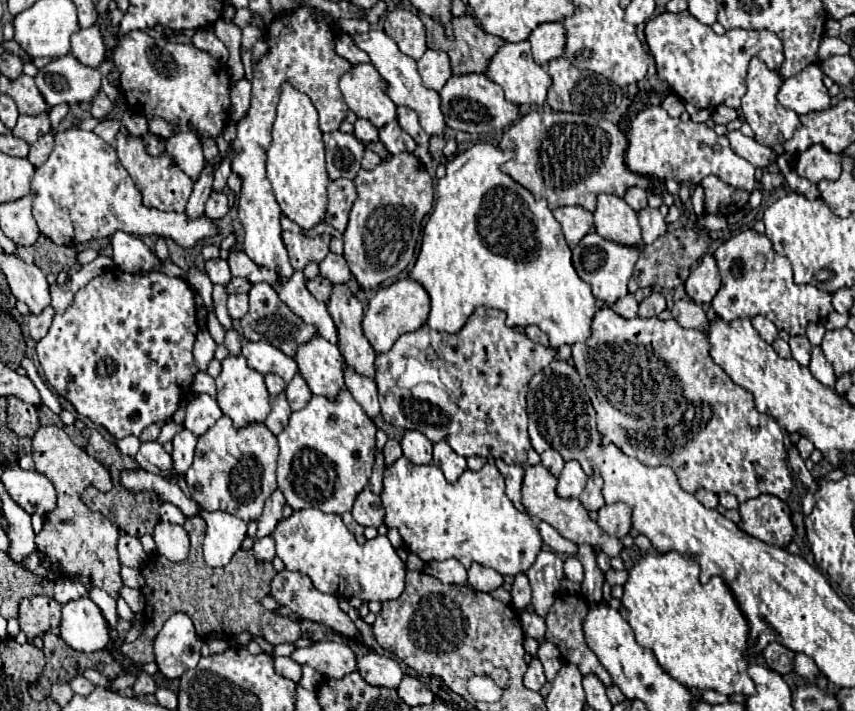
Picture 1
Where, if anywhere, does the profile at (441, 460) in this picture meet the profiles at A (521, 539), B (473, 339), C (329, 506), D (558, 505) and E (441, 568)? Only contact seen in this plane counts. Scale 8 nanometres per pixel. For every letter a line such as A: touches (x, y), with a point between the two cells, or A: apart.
A: touches (444, 475)
B: touches (451, 447)
C: apart
D: apart
E: apart

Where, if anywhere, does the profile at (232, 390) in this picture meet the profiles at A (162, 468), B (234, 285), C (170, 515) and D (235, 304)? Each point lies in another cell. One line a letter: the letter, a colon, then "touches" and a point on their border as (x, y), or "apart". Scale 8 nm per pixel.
A: apart
B: apart
C: apart
D: apart

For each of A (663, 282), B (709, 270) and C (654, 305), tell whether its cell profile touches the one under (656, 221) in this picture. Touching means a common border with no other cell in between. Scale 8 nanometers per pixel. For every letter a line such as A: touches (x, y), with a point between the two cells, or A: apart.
A: touches (656, 239)
B: apart
C: apart

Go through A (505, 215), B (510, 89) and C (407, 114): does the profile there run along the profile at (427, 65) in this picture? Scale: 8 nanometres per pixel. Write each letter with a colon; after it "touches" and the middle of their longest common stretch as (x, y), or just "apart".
A: apart
B: apart
C: apart

